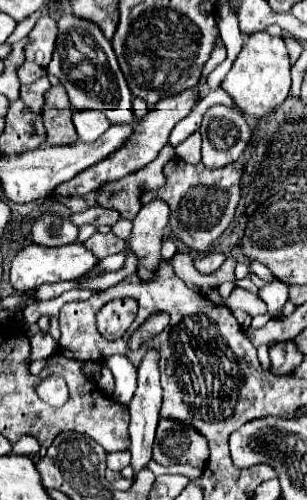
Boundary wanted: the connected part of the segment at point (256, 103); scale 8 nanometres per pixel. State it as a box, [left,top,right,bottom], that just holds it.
[221,31,291,119]

